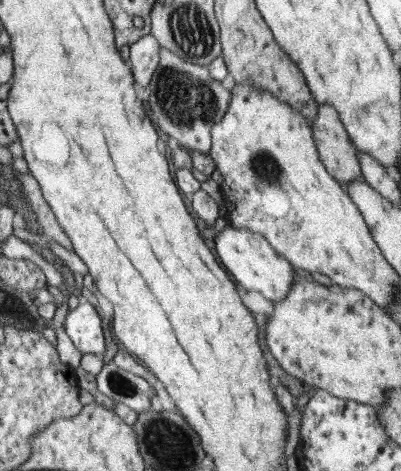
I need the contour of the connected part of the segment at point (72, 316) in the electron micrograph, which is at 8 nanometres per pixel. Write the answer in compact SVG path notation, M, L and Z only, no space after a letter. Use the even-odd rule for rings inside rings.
M86 300L67 313L64 329L80 353L94 353L102 357L105 352L102 320L96 309Z

